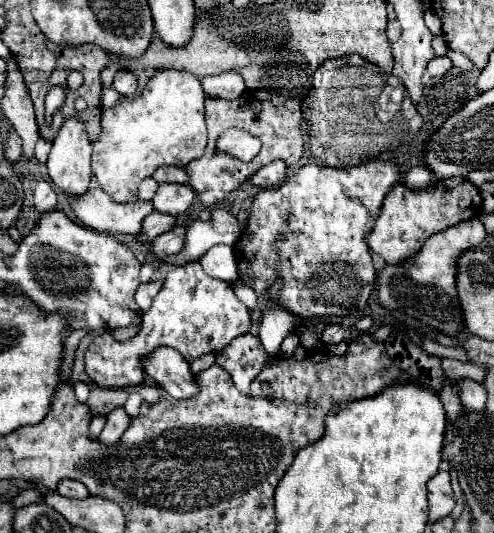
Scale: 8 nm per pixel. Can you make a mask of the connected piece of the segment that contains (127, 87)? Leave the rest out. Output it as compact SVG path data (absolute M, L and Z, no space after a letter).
M126 70L126 72L118 72L118 74L114 76L112 88L114 88L116 92L120 92L122 96L132 96L132 94L136 92L136 88L138 88L138 82L136 82L134 74Z

